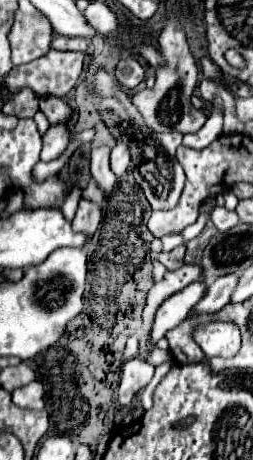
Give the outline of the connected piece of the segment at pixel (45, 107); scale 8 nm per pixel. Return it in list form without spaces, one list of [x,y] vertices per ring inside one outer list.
[[[41,96],[39,98],[39,110],[43,110],[43,114],[47,116],[47,120],[51,124],[69,122],[69,116],[71,116],[71,108],[55,96]]]

